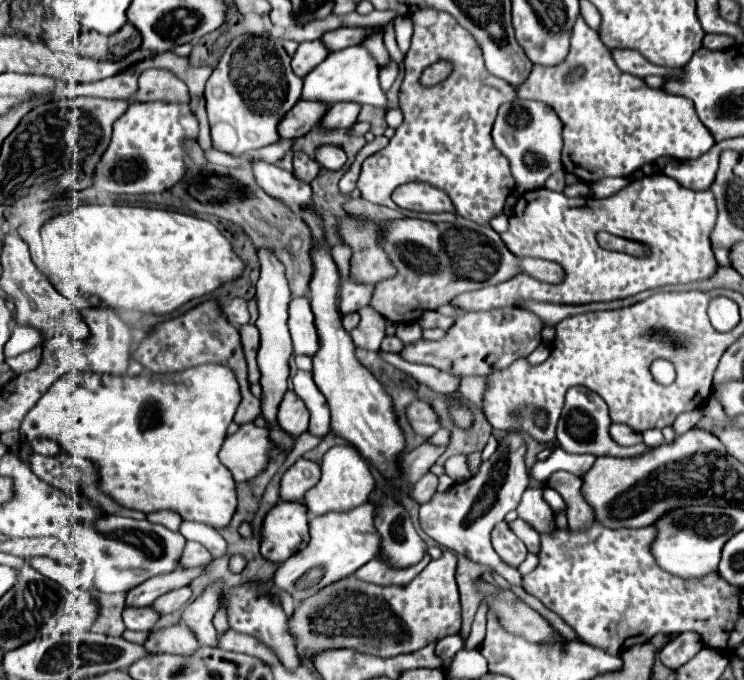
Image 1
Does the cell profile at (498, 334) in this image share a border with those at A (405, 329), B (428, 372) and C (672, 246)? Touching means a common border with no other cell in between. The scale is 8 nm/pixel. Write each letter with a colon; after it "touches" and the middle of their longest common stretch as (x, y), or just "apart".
A: touches (412, 343)
B: touches (430, 365)
C: touches (491, 309)

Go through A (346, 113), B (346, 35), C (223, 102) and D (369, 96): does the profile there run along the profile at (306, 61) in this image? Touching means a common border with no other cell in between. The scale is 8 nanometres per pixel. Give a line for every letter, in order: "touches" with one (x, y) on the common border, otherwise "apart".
A: apart
B: touches (325, 45)
C: touches (294, 71)
D: touches (317, 65)

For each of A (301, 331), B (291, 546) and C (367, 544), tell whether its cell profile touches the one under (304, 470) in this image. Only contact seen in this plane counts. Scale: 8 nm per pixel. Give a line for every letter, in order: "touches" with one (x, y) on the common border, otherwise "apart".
A: apart
B: touches (292, 501)
C: apart

